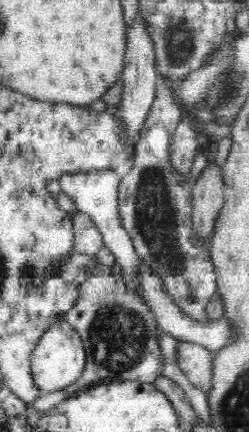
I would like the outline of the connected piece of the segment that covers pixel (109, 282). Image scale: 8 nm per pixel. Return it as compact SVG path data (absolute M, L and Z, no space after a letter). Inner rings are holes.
M98 264L95 272L89 279L79 285L78 301L68 312L65 318L71 323L82 339L82 345L86 356L86 365L81 377L71 385L74 392L91 389L92 386L106 384L107 381L133 381L139 380L153 384L157 377L162 375L163 350L160 350L158 321L155 312L152 311L144 297L127 285L127 280L122 277L114 277L111 269Z

